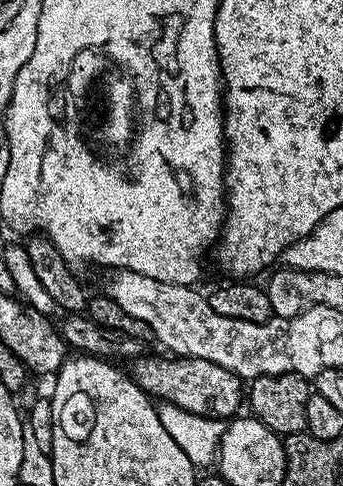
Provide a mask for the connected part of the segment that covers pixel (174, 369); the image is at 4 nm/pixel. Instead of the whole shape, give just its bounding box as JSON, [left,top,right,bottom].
[132,354,244,420]

